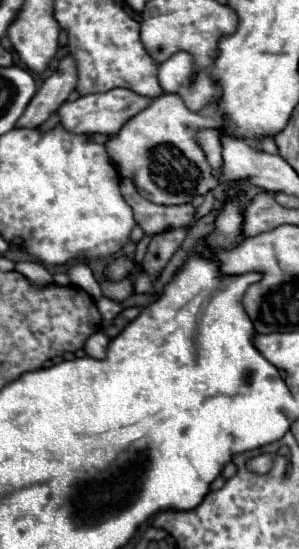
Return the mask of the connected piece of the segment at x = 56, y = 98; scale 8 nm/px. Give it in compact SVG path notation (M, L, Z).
M66 55L58 63L56 71L44 81L40 91L32 97L16 127L38 127L40 123L44 123L50 113L54 113L68 99L70 91L76 87L76 81L76 61L72 55Z

